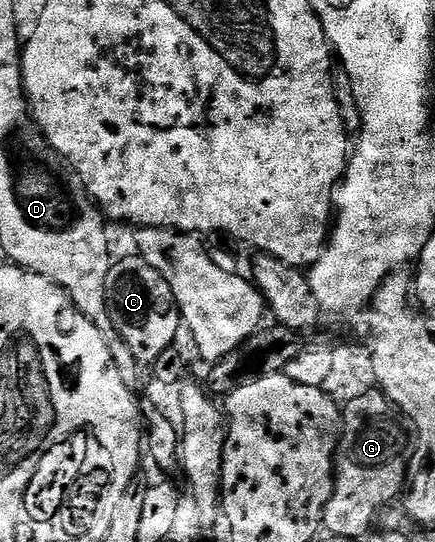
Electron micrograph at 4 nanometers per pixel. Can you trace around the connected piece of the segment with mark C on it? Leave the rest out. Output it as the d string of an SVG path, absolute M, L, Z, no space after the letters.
M132 257L121 258L118 262L116 259L110 265L105 281L107 312L111 316L111 324L115 324L137 363L152 364L177 342L177 333L182 333L181 309L171 292L171 284L167 284L167 280L163 280L163 276L155 272L147 260Z

